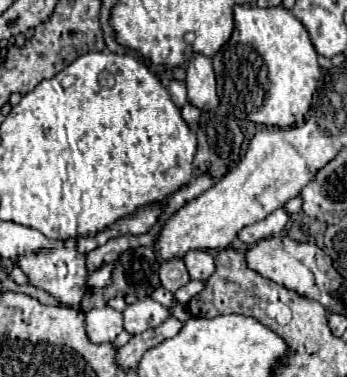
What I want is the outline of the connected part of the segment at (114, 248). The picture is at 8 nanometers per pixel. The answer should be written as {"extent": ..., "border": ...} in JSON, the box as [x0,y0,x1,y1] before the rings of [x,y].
{"extent":[87,233,155,273],"border":[[[145,233],[145,235],[123,235],[123,237],[115,237],[111,241],[107,241],[105,245],[93,249],[89,255],[87,255],[87,271],[91,273],[93,269],[101,269],[105,267],[107,263],[113,263],[119,253],[123,253],[125,249],[129,247],[139,247],[139,245],[145,245],[145,247],[151,247],[155,243],[155,235],[151,233]]]}

